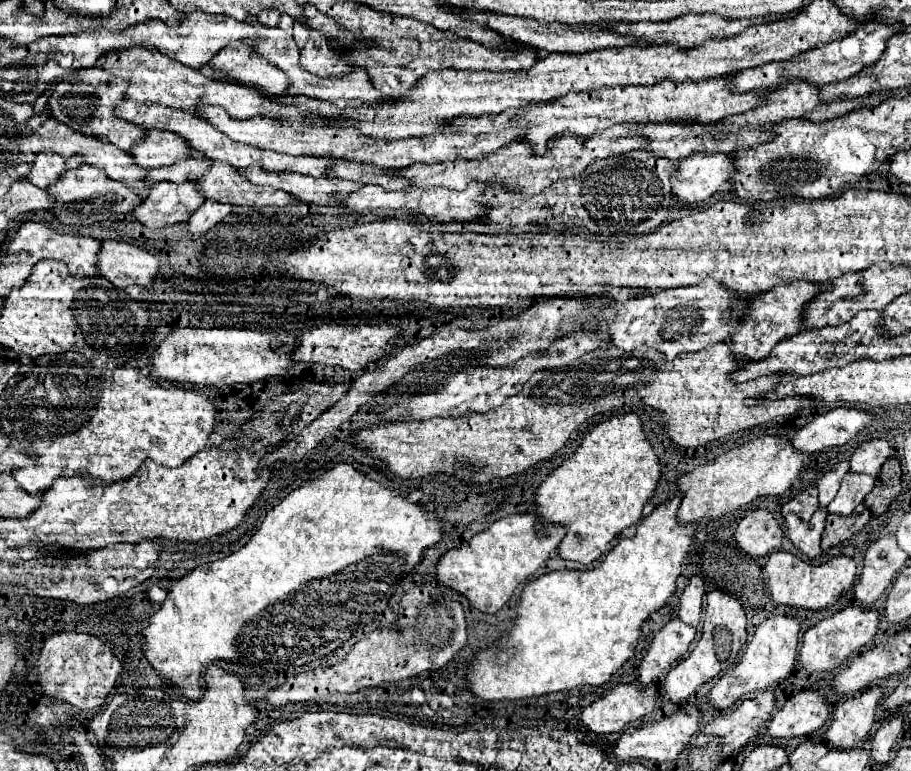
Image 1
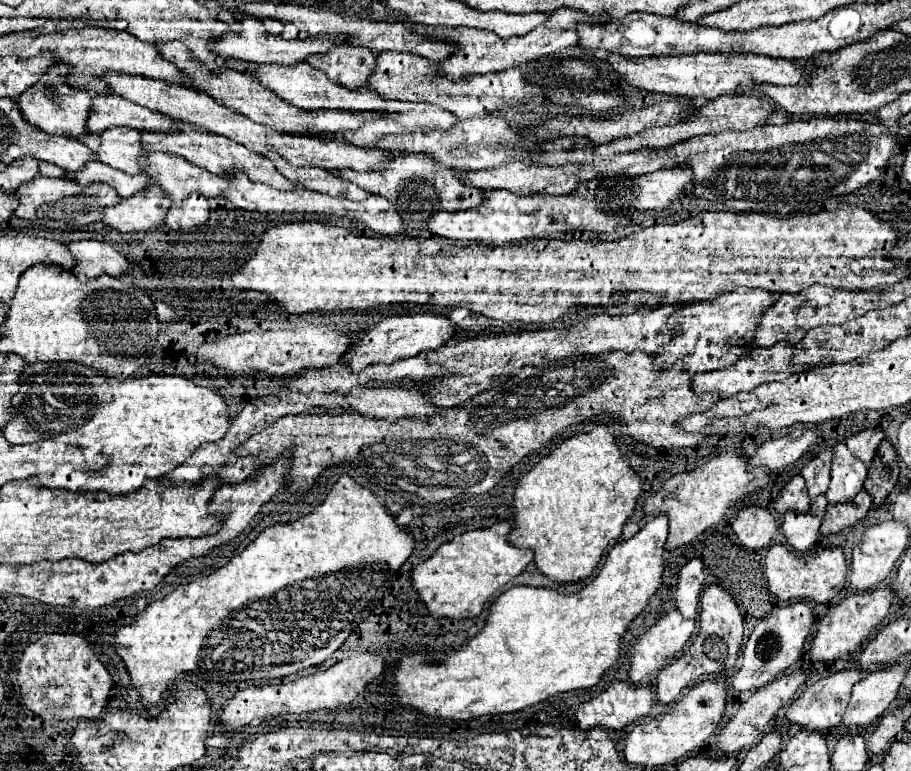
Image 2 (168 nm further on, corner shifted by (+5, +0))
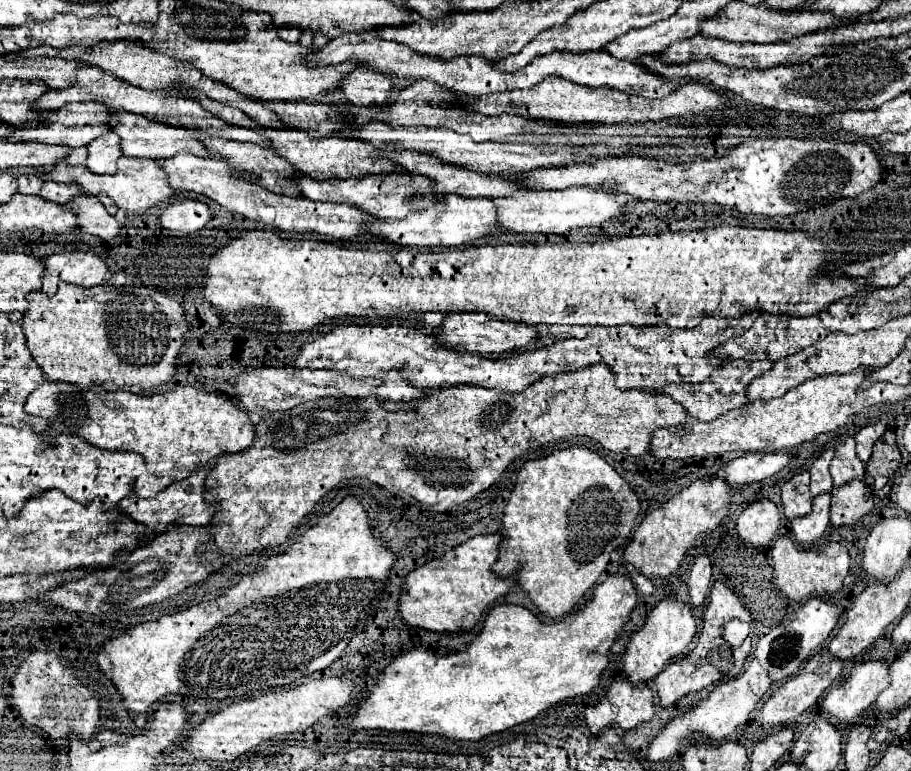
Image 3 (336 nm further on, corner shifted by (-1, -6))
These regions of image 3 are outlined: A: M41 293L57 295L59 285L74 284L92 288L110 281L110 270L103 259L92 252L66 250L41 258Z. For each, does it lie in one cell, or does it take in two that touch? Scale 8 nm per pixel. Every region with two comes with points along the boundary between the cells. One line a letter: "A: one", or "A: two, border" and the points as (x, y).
A: one

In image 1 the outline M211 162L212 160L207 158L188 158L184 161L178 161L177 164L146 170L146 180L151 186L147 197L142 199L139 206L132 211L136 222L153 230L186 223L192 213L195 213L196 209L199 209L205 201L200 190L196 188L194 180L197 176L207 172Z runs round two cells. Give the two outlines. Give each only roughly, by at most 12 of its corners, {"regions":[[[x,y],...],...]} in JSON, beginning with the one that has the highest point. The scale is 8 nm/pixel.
{"regions":[[[188,158],[146,170],[146,180],[186,183],[207,172],[212,160]],[[163,181],[133,209],[140,225],[186,223],[204,201],[194,181]]]}

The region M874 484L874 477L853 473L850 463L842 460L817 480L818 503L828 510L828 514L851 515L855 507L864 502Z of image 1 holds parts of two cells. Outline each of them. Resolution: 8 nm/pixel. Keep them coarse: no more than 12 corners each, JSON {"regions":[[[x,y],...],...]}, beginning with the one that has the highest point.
{"regions":[[[850,463],[834,464],[817,480],[818,503],[827,508]],[[863,473],[843,476],[828,514],[851,515],[873,489],[875,478]]]}

